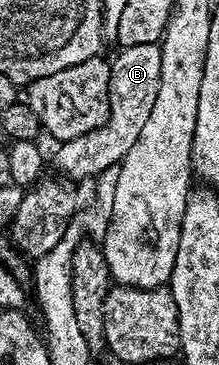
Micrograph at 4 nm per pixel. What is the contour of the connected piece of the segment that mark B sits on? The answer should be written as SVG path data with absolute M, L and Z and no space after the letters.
M159 43L149 45L135 45L122 48L119 55L114 57L111 63L111 84L109 85L109 109L110 115L103 127L93 129L76 139L68 139L60 142L55 151L55 167L64 171L71 179L94 180L103 170L116 166L123 162L123 158L133 149L137 137L141 137L141 129L149 122L149 116L153 114L153 104L157 101L157 89L161 89L161 53L162 46Z

